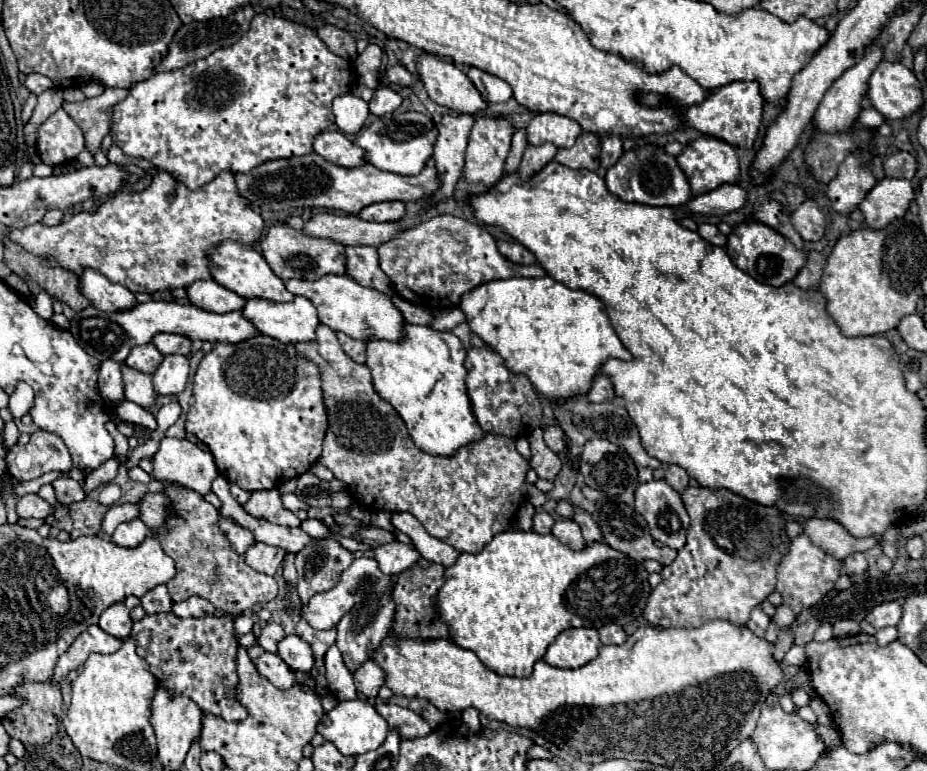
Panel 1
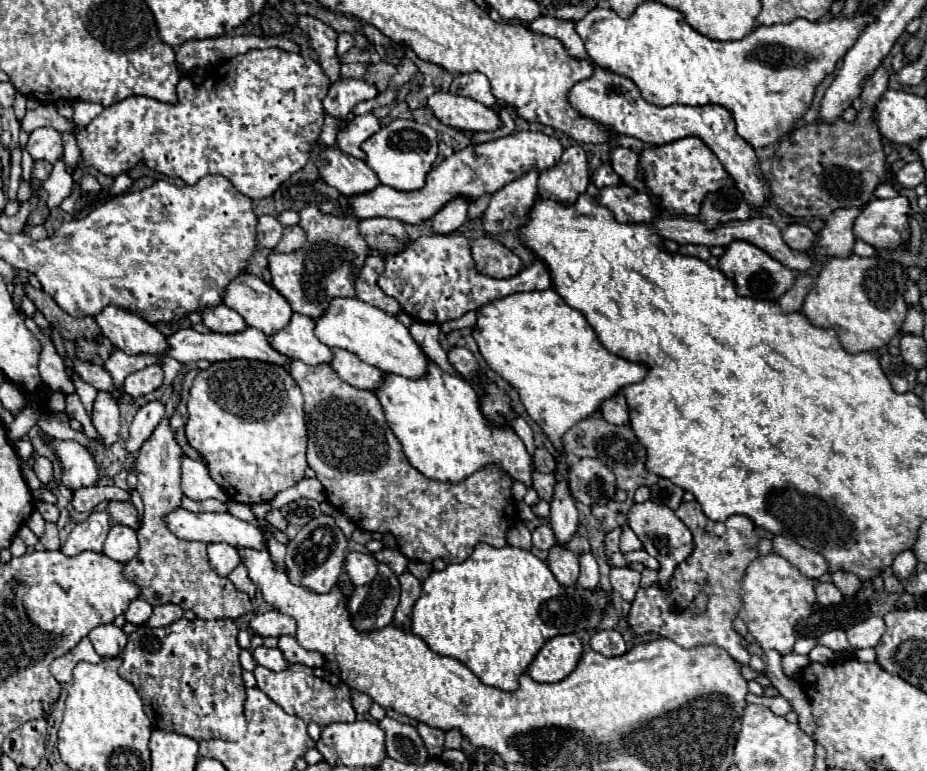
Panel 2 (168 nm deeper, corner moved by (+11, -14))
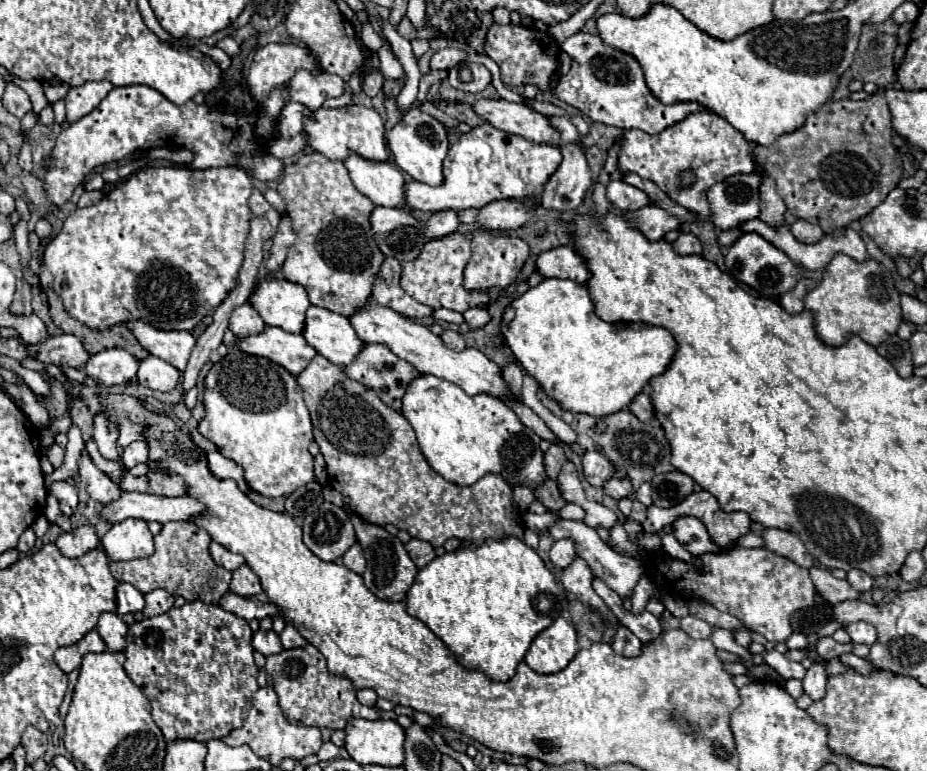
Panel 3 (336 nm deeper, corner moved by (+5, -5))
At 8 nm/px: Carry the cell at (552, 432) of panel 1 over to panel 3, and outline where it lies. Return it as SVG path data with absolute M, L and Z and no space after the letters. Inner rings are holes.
M552 444L548 448L548 452L544 454L544 466L546 466L546 474L556 482L558 478L558 472L562 468L562 464L566 462L566 456L564 456L564 450L558 446L558 444Z

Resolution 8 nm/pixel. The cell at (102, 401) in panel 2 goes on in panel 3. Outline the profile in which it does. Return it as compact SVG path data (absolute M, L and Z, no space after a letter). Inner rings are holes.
M104 414L94 416L94 442L98 446L98 452L106 460L118 460L120 454L116 450L116 438L118 438L118 426L114 426Z

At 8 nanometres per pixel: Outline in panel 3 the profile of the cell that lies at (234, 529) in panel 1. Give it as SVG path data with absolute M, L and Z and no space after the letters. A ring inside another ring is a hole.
M210 542L210 556L214 558L214 562L230 572L234 572L238 566L244 564L244 558L240 554L232 554L228 552L224 546L216 544L216 542Z

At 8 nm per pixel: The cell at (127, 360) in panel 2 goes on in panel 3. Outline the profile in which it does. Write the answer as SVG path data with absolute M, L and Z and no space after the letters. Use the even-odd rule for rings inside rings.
M112 348L92 354L84 368L86 376L104 386L132 382L136 378L136 370L138 370L138 360L128 350L122 348Z

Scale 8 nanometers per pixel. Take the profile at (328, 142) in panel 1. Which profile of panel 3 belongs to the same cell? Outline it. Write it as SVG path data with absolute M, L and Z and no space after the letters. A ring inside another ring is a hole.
M352 154L344 160L354 186L376 206L406 208L404 174L388 162L366 162Z

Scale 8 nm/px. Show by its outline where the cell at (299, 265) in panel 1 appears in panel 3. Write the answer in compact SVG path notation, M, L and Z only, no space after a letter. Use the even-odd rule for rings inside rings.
M318 152L302 154L296 162L284 166L278 194L286 202L296 232L296 242L282 264L284 278L302 284L314 306L328 308L346 318L364 308L372 298L372 284L384 262L384 254L370 230L374 204L356 190L344 162L332 162Z

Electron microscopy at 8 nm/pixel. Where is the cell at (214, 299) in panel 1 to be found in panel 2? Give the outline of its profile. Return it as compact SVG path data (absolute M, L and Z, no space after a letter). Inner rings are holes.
M216 305L216 307L206 307L200 311L202 323L216 333L232 333L232 331L244 331L246 321L230 307L226 305Z

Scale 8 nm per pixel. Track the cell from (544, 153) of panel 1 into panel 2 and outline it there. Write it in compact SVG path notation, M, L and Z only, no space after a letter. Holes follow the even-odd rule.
M530 169L522 177L496 191L482 217L484 229L494 235L520 227L536 201L536 181L538 171Z

